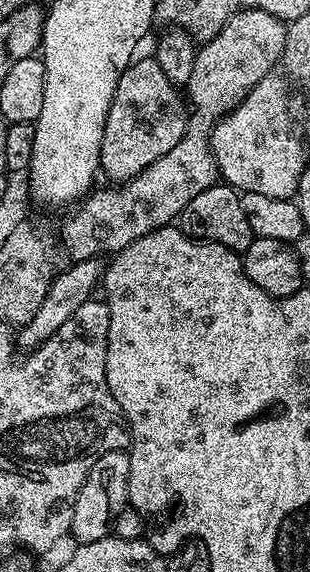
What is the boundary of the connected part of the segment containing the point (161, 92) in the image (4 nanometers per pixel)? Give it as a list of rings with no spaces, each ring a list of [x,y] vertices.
[[[156,59],[134,60],[123,71],[107,111],[107,123],[103,131],[100,172],[110,177],[110,182],[124,183],[139,175],[155,159],[167,155],[179,139],[185,137],[187,101],[179,94],[178,86],[163,75]]]

